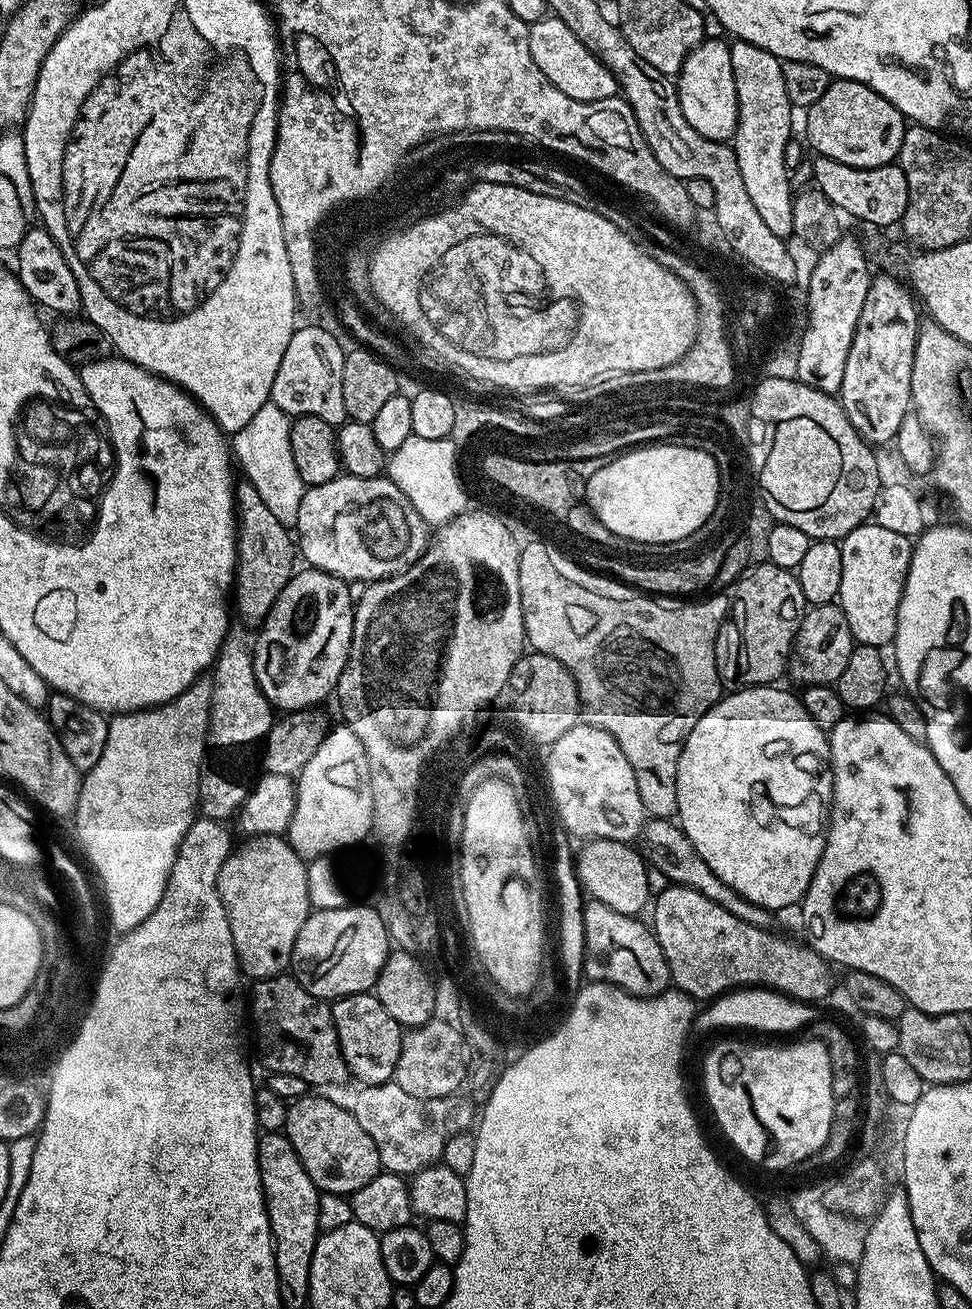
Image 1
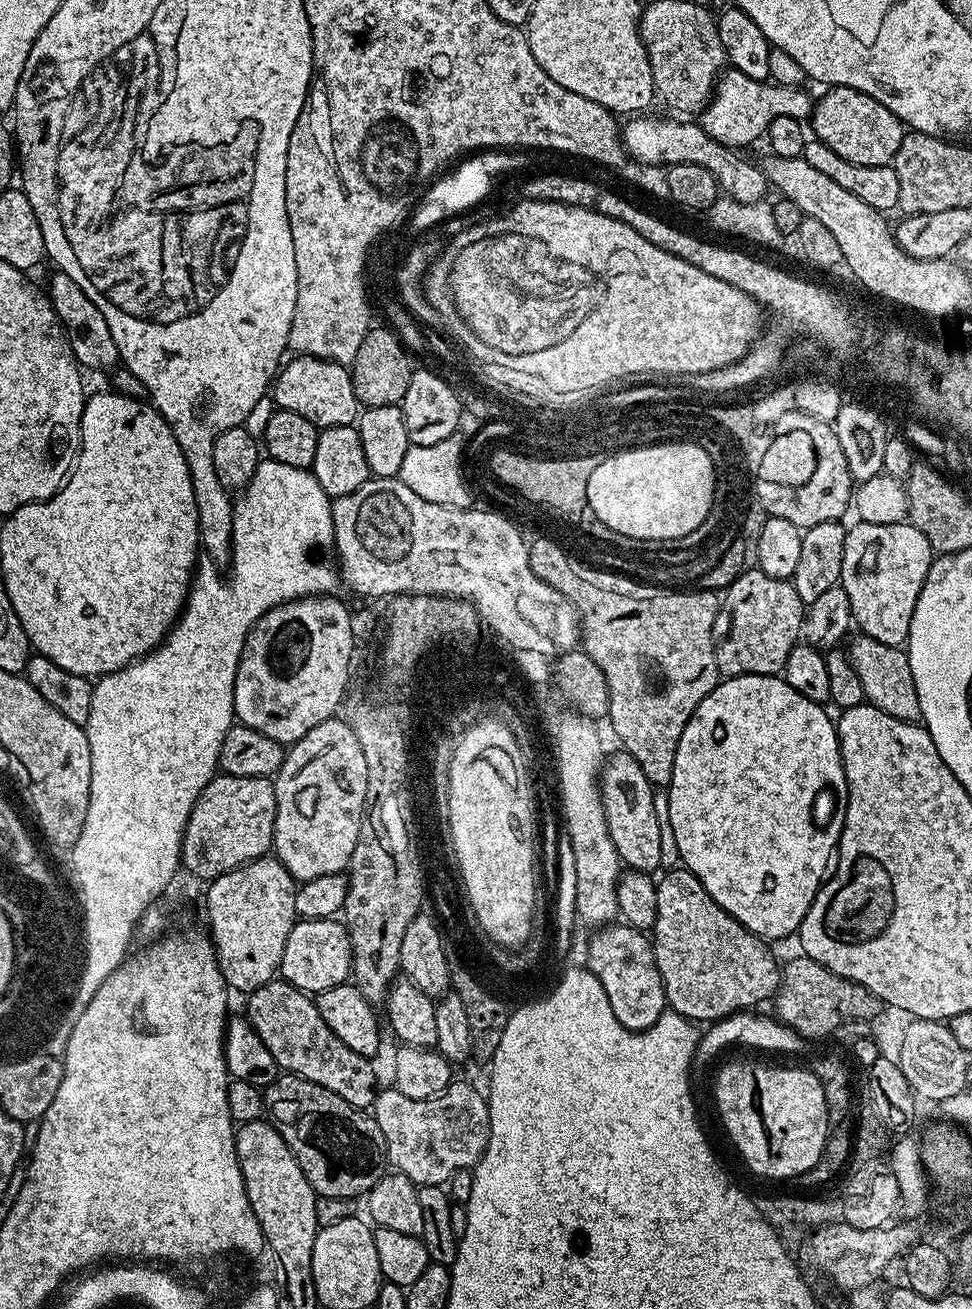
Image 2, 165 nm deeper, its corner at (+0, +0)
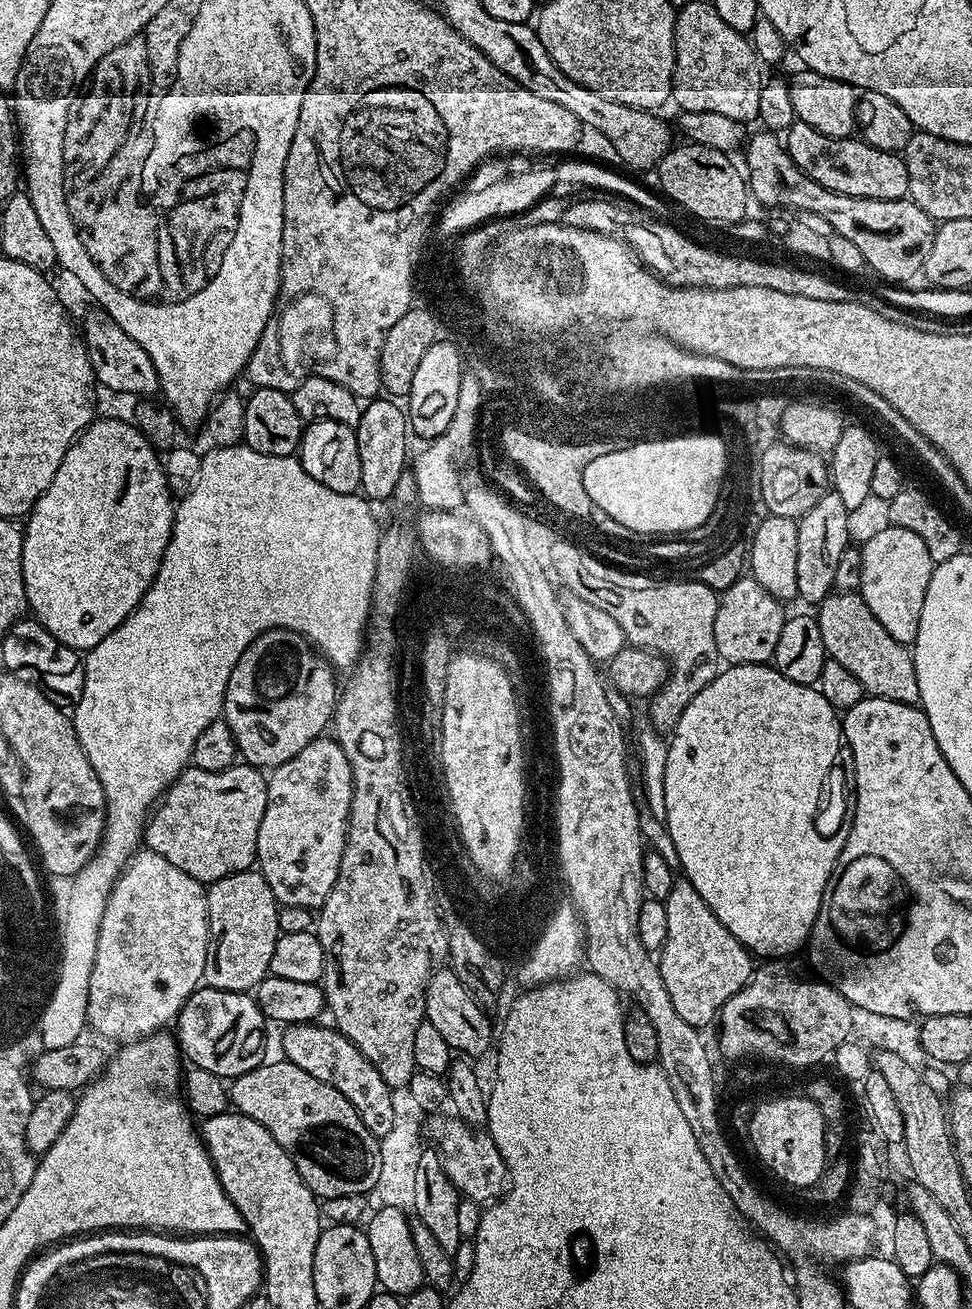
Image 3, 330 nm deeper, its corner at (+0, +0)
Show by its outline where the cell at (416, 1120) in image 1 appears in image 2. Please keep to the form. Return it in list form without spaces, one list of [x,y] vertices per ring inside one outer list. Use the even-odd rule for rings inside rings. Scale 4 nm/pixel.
[[[453,1082],[433,1100],[406,1098],[394,1086],[381,1087],[370,1109],[386,1138],[388,1163],[417,1186],[444,1186],[459,1168],[475,1169],[488,1145],[488,1101],[485,1093]]]

